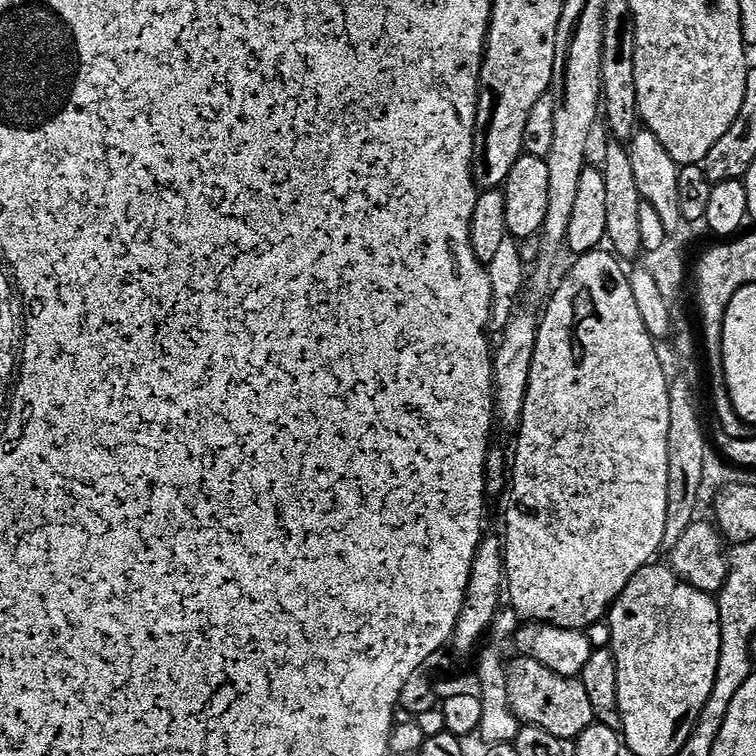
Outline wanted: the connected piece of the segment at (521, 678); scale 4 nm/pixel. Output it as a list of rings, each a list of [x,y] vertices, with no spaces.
[[[532,654],[518,657],[509,669],[507,667],[506,675],[509,704],[521,725],[541,728],[559,740],[572,742],[596,720],[583,679],[558,674]]]

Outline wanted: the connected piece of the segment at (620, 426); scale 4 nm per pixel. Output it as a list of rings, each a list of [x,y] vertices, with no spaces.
[[[597,250],[581,255],[576,260],[577,264],[569,270],[568,277],[561,284],[559,281],[548,301],[548,307],[544,309],[538,330],[538,342],[530,366],[530,382],[526,390],[520,431],[515,437],[516,460],[514,456],[510,464],[512,501],[508,504],[508,537],[505,535],[502,540],[506,596],[511,607],[515,608],[521,617],[544,620],[540,622],[552,622],[557,618],[564,622],[580,622],[576,620],[596,620],[603,612],[605,615],[632,583],[632,579],[657,559],[656,551],[664,548],[668,509],[670,376],[667,371],[664,373],[664,364],[656,353],[657,341],[649,334],[642,314],[639,313],[629,273],[623,268],[625,265],[611,251],[604,251]]]

